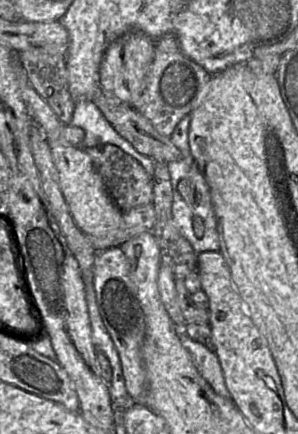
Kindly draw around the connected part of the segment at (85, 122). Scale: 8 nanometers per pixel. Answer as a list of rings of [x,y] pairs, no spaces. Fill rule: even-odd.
[[[76,101],[70,126],[80,127],[85,136],[81,147],[86,151],[96,146],[113,145],[136,157],[137,150],[124,139],[106,120],[99,108],[91,101]]]

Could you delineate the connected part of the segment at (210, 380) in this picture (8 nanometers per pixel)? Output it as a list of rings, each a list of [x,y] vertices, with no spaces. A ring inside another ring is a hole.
[[[184,332],[181,333],[181,343],[190,352],[198,372],[213,390],[224,398],[231,398],[221,364],[214,351],[192,340]]]

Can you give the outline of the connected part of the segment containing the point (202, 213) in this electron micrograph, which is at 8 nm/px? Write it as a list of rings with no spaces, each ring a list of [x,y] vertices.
[[[186,116],[171,135],[171,141],[180,151],[181,158],[168,162],[167,168],[173,190],[172,221],[179,233],[191,244],[199,255],[207,251],[220,250],[220,236],[210,188],[203,173],[191,154],[188,133],[191,118]]]

